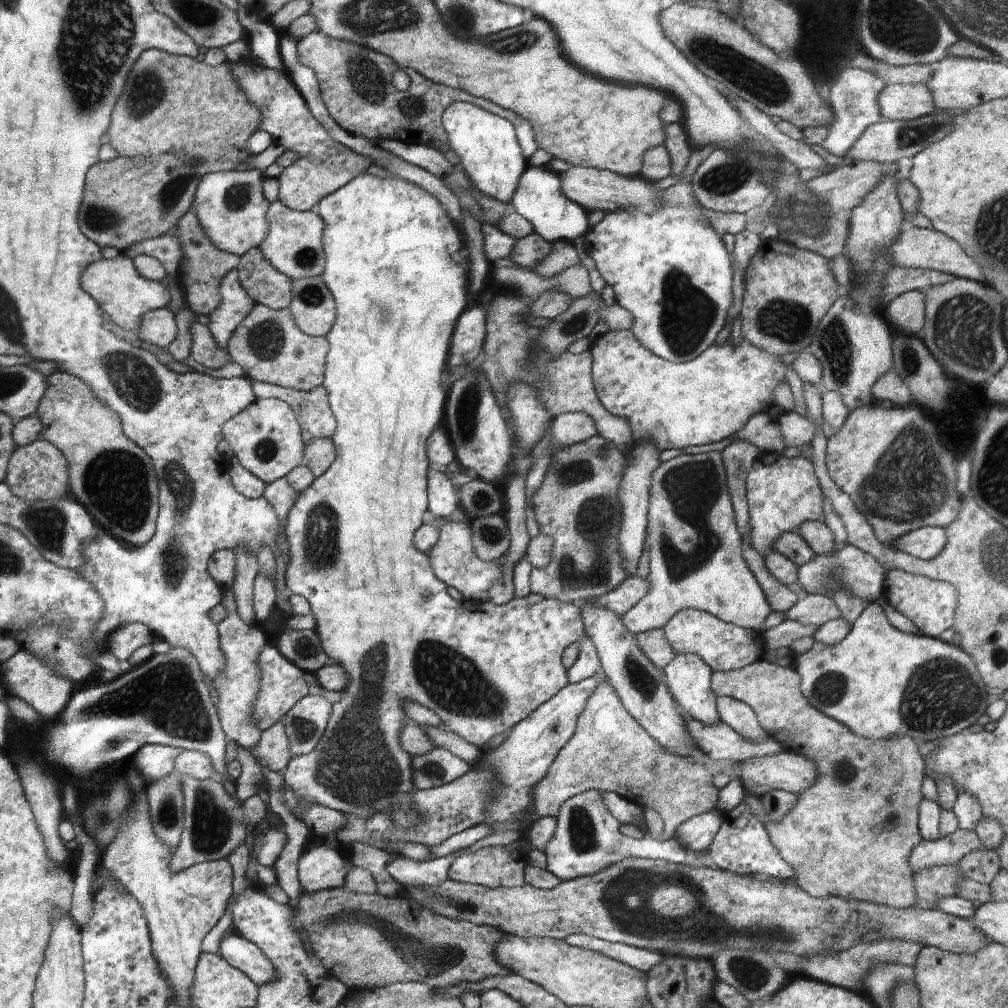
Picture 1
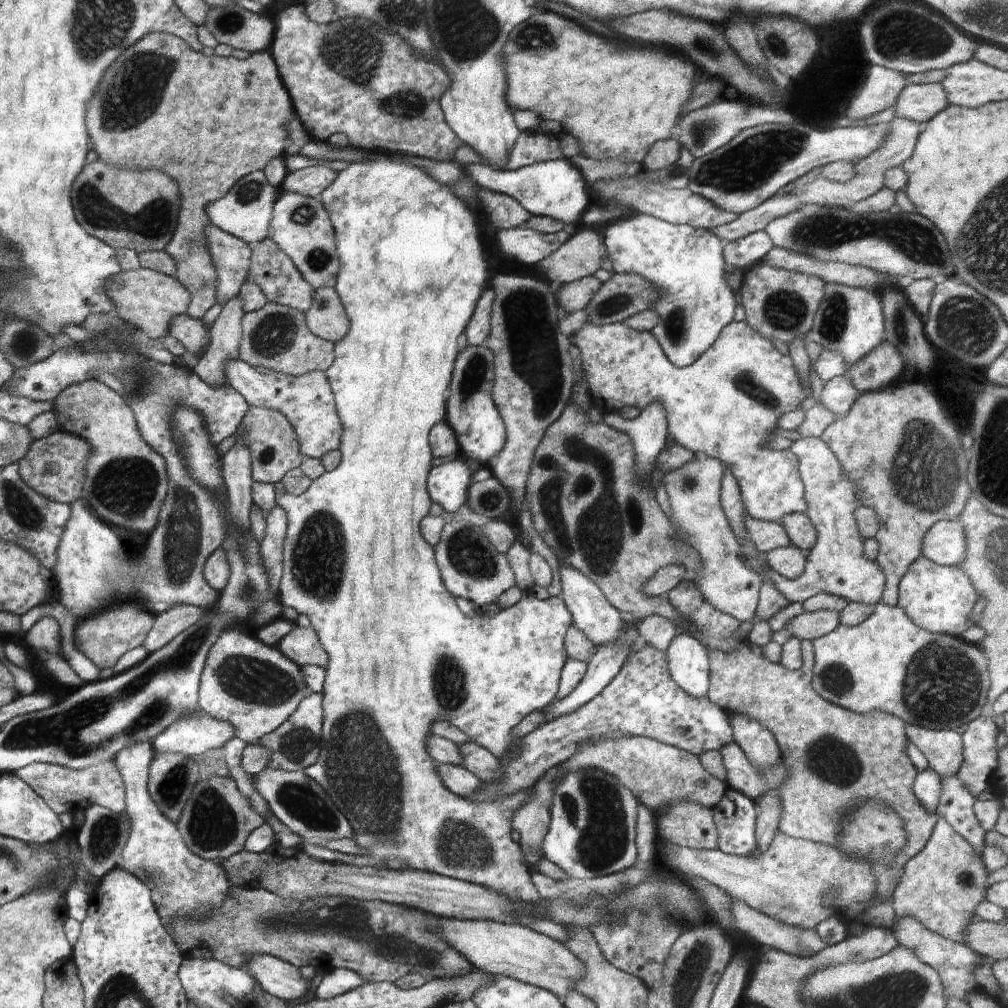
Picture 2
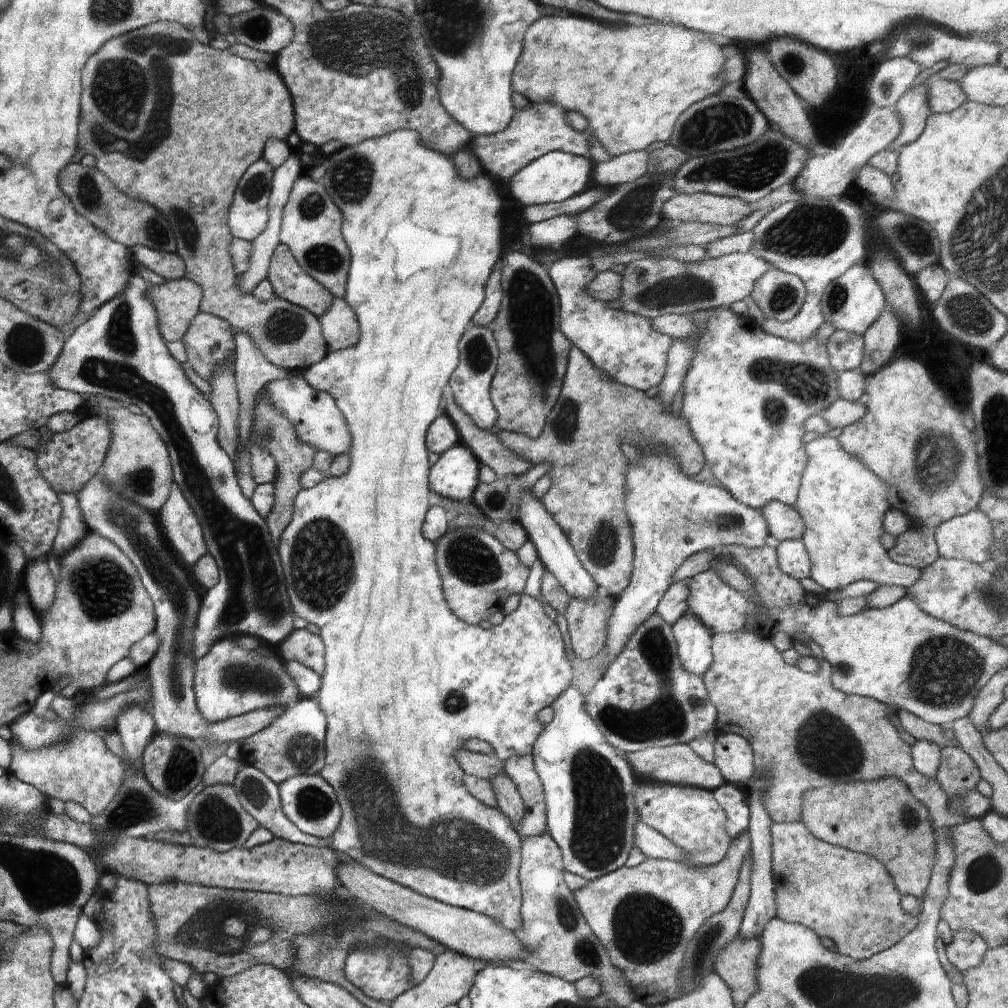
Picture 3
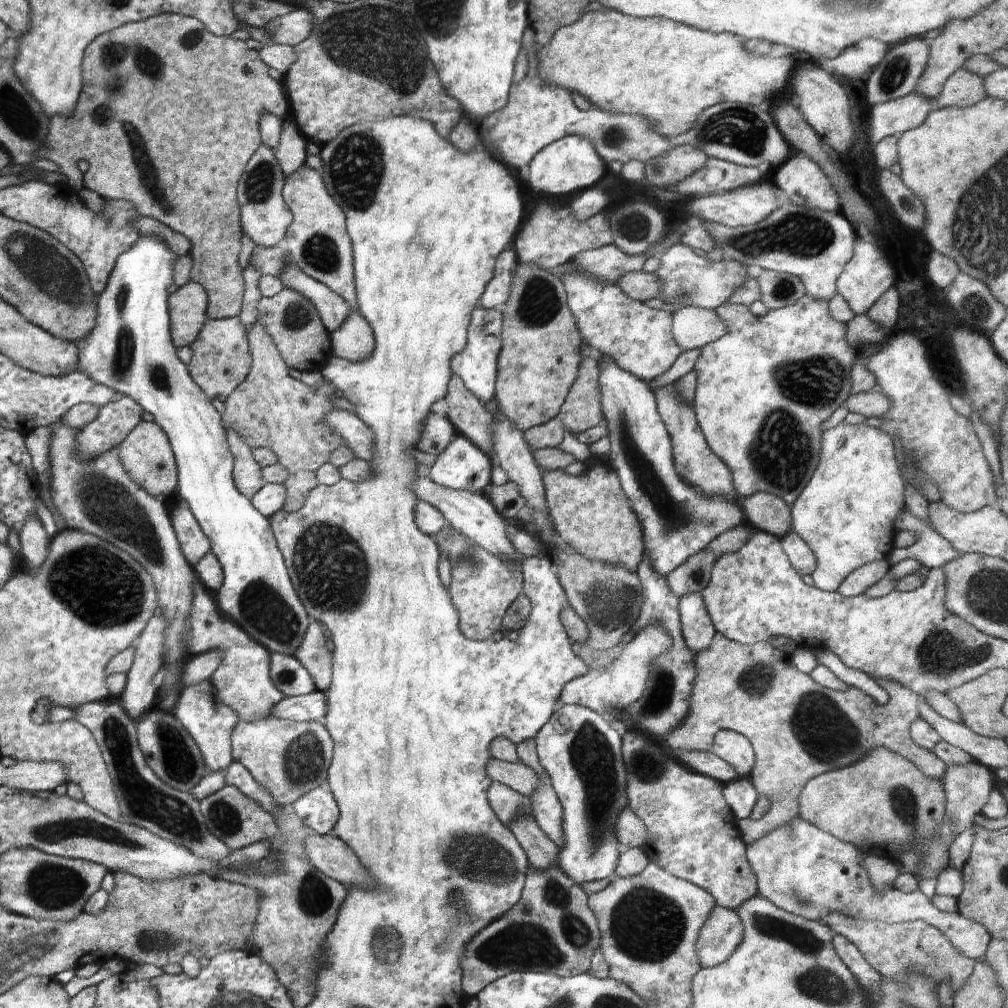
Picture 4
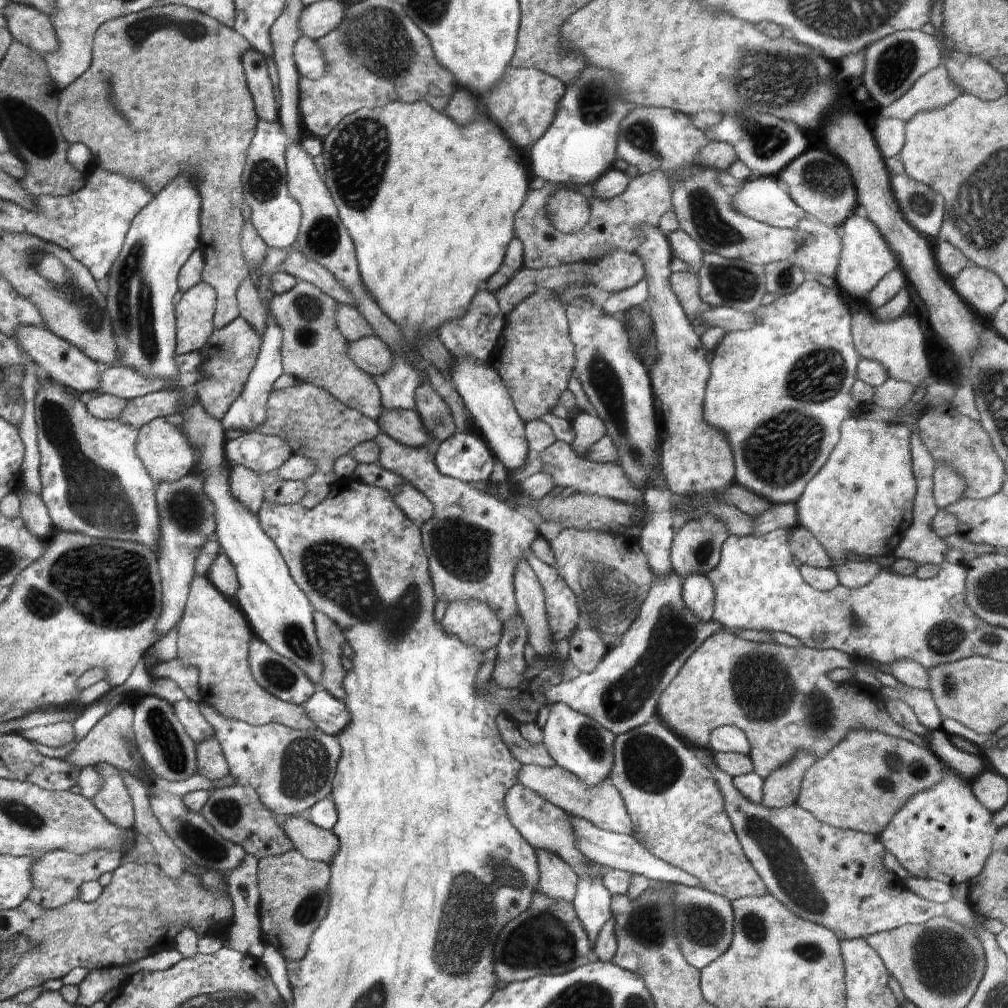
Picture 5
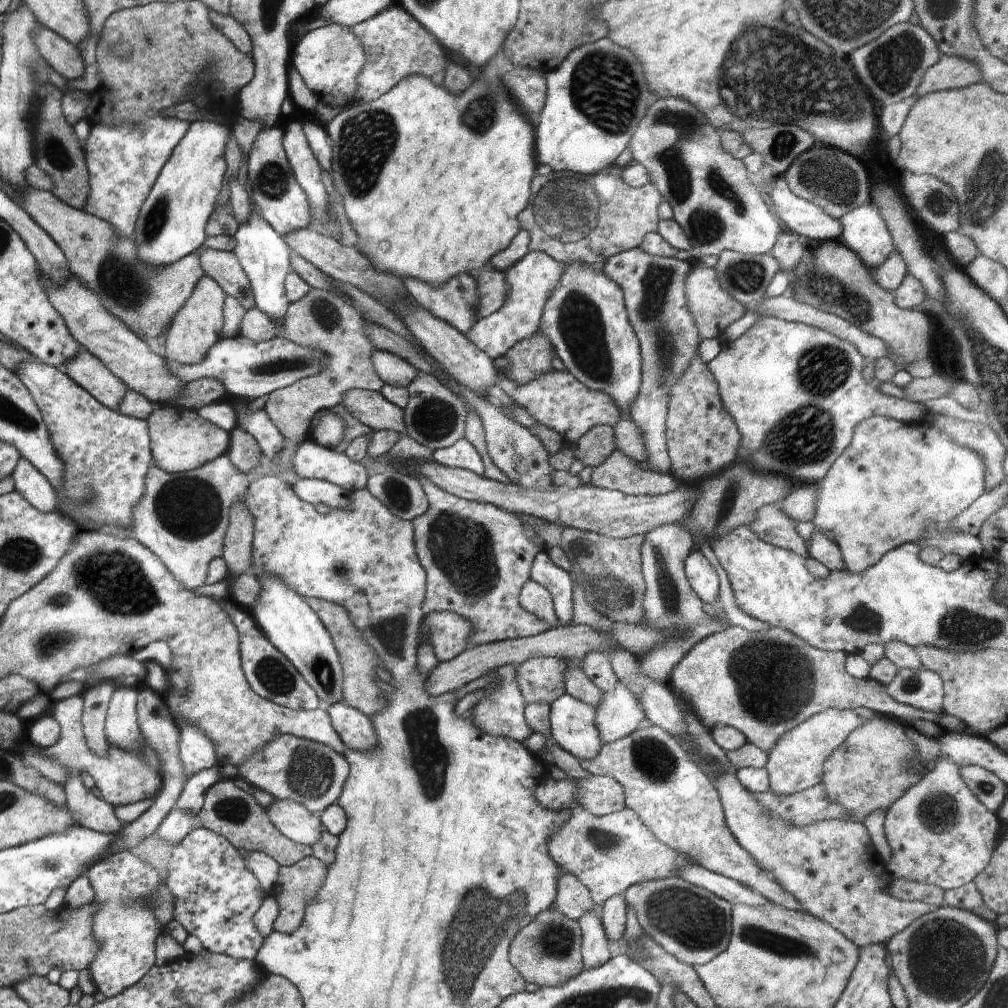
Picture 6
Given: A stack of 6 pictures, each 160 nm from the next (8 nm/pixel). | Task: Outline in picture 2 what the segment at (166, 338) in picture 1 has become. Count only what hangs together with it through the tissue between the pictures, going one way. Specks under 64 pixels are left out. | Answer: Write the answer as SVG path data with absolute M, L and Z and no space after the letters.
M184 314L173 318L169 334L174 336L178 342L182 342L192 354L202 355L211 341L209 332L206 330L202 319Z

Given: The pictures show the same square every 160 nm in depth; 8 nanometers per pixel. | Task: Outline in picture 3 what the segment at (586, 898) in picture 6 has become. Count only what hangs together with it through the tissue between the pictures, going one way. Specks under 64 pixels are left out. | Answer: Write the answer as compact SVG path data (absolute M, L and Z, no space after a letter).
M506 772L489 781L497 800L497 808L510 819L513 826L517 825L524 816L525 806L516 785Z

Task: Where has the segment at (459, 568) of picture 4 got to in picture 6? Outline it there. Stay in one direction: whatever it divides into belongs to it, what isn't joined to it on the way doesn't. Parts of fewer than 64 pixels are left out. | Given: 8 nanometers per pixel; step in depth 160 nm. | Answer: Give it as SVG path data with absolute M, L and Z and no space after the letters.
M451 611L424 616L420 626L420 643L430 640L438 662L448 662L470 649L474 626L470 620Z

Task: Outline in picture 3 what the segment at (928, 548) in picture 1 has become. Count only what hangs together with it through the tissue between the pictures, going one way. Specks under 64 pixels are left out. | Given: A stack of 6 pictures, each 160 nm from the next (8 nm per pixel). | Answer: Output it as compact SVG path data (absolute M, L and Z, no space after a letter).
M980 509L956 515L942 521L934 529L935 543L940 557L947 559L968 559L972 562L987 565L990 562L990 545L993 543L993 526L991 518Z

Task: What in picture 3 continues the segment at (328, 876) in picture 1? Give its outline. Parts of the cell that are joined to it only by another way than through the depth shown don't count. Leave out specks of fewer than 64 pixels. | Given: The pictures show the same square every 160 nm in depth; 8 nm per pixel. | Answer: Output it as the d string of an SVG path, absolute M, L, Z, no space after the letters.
M398 129L397 131L385 134L384 136L379 136L378 138L363 140L361 143L352 146L344 145L332 154L327 155L322 167L324 168L325 173L320 181L324 185L324 188L326 189L328 196L330 196L332 199L332 202L334 202L334 204L340 208L340 210L342 210L342 216L344 216L341 226L341 233L347 247L349 248L352 264L350 264L350 274L348 274L346 294L344 295L343 299L355 312L356 318L359 322L360 338L353 347L337 351L329 351L324 359L304 370L302 372L302 377L312 388L318 389L319 391L326 391L328 394L330 394L330 396L334 398L340 412L342 412L344 415L350 434L352 434L352 444L348 452L348 456L350 457L350 470L348 470L348 472L343 474L341 477L328 476L323 481L315 484L314 487L300 489L297 492L296 498L293 502L294 512L291 521L288 523L288 526L284 528L284 530L281 530L281 533L279 534L280 538L275 543L277 545L277 551L280 553L281 563L284 565L285 585L288 589L289 599L292 601L293 611L295 612L296 616L304 618L304 620L307 620L309 623L311 622L312 624L316 624L316 626L320 628L319 635L321 636L325 646L325 669L321 676L321 687L318 696L315 699L319 704L320 710L324 713L327 722L327 731L325 736L325 765L319 774L335 790L338 804L341 806L340 824L334 831L334 834L332 834L332 844L330 848L337 854L340 853L353 861L363 864L367 869L370 869L377 875L383 876L384 878L393 880L398 884L411 888L418 894L436 899L437 901L443 902L447 905L468 909L474 911L475 913L486 915L487 917L493 919L494 922L501 924L505 929L510 929L513 931L521 925L520 909L521 904L523 903L523 896L521 895L521 884L519 883L519 866L521 865L522 838L515 831L510 819L500 809L486 806L467 791L463 781L465 772L459 765L457 752L464 747L465 741L470 739L480 739L490 743L491 746L494 747L497 759L502 762L504 762L507 758L513 757L514 755L531 755L533 753L534 743L540 736L540 733L544 727L543 722L539 719L538 713L542 710L542 708L550 706L554 700L560 696L560 694L562 694L573 684L572 681L574 678L576 678L578 673L576 670L578 664L570 661L570 658L568 658L566 655L566 650L564 649L564 640L562 639L560 628L556 622L553 622L546 615L546 613L544 613L542 601L528 594L522 593L519 596L518 608L516 608L514 612L507 614L500 625L492 626L490 630L482 629L482 627L479 625L474 626L466 624L462 619L459 619L454 612L450 610L448 601L444 596L443 582L436 562L436 544L433 541L428 542L426 538L422 538L422 522L424 522L425 514L430 508L430 502L428 501L428 494L430 494L428 479L431 464L428 462L429 452L425 443L426 432L430 426L430 422L437 417L436 412L440 410L438 406L440 406L442 390L444 390L444 386L449 383L450 376L452 376L452 373L458 366L458 340L462 338L462 334L466 332L468 324L471 324L470 320L472 320L472 317L481 307L482 302L484 302L487 280L494 269L494 264L496 264L496 262L500 262L501 256L505 252L505 250L502 250L502 238L504 238L504 234L500 234L500 230L504 232L504 226L502 226L502 216L500 216L500 212L502 212L502 198L500 198L500 194L498 194L498 180L492 178L490 174L486 174L484 171L480 172L479 175L476 175L471 179L461 177L458 174L455 164L453 163L452 157L428 148L421 141L421 136L418 134L418 131L412 131L410 129Z

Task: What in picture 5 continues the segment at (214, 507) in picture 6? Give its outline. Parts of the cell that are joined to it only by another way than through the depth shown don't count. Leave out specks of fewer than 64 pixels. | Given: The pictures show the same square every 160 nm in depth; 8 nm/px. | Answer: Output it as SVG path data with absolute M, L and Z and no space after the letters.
M191 471L189 475L186 475L184 479L178 480L176 482L165 482L158 484L158 504L162 504L162 524L166 524L166 544L162 544L162 552L158 552L157 560L162 560L161 572L161 616L158 616L157 621L157 631L158 631L158 640L154 640L154 644L159 642L163 637L165 637L168 632L181 620L185 605L187 602L188 593L190 592L190 583L196 574L196 561L198 557L198 552L201 552L201 549L205 547L206 540L214 539L217 535L217 525L214 524L214 504L212 500L206 500L206 494L204 494L204 482L198 474L194 474L194 471Z

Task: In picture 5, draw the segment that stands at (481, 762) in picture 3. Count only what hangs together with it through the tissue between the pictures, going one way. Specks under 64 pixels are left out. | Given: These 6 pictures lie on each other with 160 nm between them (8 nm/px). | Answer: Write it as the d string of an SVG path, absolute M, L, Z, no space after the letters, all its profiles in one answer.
M524 764L518 772L518 784L530 788L534 794L542 796L546 802L558 806L571 816L588 820L597 828L624 835L633 834L633 825L628 810L626 810L618 790L614 788L609 779L604 780L602 784L588 786L588 784L582 784L582 780L578 780L574 774L570 774L556 765L542 767Z

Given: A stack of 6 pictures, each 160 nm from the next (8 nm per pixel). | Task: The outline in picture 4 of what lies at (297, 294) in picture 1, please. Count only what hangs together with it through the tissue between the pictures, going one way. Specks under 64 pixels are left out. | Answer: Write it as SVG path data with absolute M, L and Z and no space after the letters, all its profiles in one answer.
M351 308L351 315L333 333L329 333L332 355L357 363L365 361L375 349L375 338L368 321Z

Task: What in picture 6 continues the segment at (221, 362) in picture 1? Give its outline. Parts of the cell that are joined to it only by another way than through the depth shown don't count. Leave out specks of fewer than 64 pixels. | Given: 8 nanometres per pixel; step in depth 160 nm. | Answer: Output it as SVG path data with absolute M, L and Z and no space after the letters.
M405 434L400 435L398 442L386 452L385 456L388 464L394 470L420 480L419 484L428 500L429 508L426 513L411 521L414 526L416 557L426 572L426 598L422 604L424 615L451 611L470 620L474 626L474 632L470 636L472 638L470 647L502 640L532 637L547 632L550 626L544 620L538 620L534 614L522 609L519 602L522 586L526 584L526 580L530 579L534 558L541 551L540 542L526 534L526 517L522 520L521 515L504 511L494 504L482 504L482 502L462 499L438 488L426 476L420 476L418 472L414 474L412 472L414 462L420 464L421 460L430 460L426 456L428 456L426 446L418 444L416 440L412 440Z

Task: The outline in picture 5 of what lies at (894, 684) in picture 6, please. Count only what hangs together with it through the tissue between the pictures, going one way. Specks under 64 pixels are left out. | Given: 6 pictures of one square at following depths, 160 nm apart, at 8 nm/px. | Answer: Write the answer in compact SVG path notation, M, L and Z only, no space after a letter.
M883 686L880 690L881 696L885 698L898 698L910 706L912 712L916 715L918 722L928 729L929 732L940 730L942 717L934 704L931 690L918 690L912 686L902 686L902 688L892 688L892 686Z

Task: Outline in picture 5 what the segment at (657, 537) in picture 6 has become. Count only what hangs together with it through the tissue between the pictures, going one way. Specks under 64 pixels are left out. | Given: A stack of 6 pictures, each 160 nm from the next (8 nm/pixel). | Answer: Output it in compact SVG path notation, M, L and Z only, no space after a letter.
M673 571L666 576L654 576L640 614L622 636L620 645L608 648L593 672L582 672L578 678L560 684L542 684L542 694L548 703L561 702L574 708L602 724L616 737L654 720L658 696L674 680L682 664L712 634L728 632L754 643L776 644L770 632L730 630L716 620L700 620L684 606L682 584L680 576Z

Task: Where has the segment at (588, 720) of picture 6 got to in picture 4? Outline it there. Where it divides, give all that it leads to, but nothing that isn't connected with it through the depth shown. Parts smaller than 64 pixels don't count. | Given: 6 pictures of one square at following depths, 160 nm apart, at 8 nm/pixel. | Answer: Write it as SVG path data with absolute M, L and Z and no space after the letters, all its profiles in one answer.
M568 704L556 708L550 717L550 720L548 720L548 722L538 731L538 734L535 736L535 742L537 744L537 755L540 764L544 767L546 774L549 776L554 792L563 806L563 834L565 836L565 844L558 853L557 864L576 884L579 884L581 887L583 884L599 881L600 879L609 877L615 872L620 852L623 850L618 839L615 837L613 826L616 817L620 814L621 810L627 806L627 770L623 761L620 734L612 728L609 721L607 721L601 714L594 712L589 708L581 707L580 705Z

